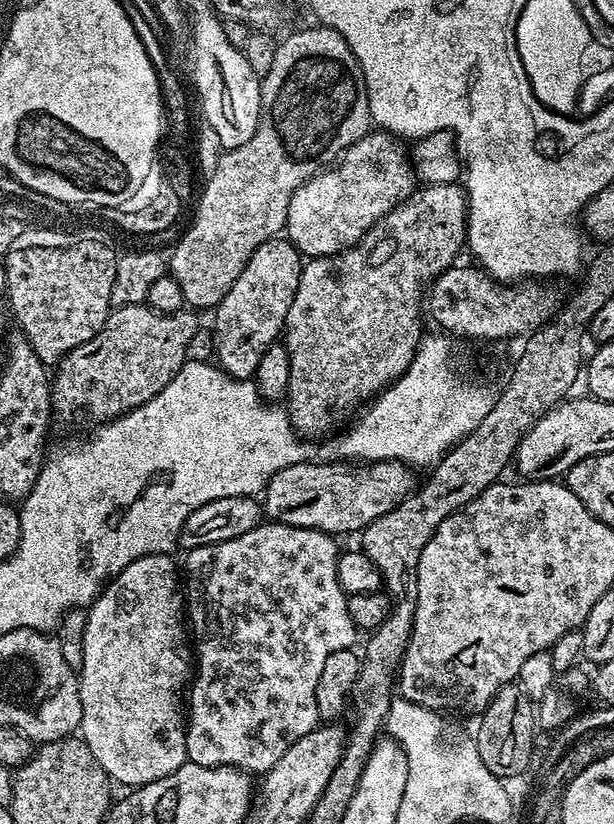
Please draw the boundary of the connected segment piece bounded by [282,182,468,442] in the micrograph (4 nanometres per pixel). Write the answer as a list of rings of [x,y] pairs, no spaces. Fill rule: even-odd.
[[[432,182],[423,188],[417,187],[407,200],[403,201],[390,214],[383,216],[367,236],[355,244],[353,248],[348,248],[345,252],[339,252],[333,256],[318,256],[309,259],[300,269],[300,281],[298,282],[298,294],[294,294],[294,302],[290,302],[290,310],[284,319],[284,330],[282,342],[288,348],[290,358],[290,382],[286,393],[286,411],[288,417],[292,419],[292,429],[296,435],[305,441],[320,440],[336,423],[340,420],[340,415],[347,408],[352,408],[355,404],[364,406],[373,398],[380,395],[389,384],[393,384],[410,366],[412,359],[420,348],[422,331],[420,332],[420,312],[422,316],[422,305],[426,300],[426,293],[433,280],[438,279],[448,268],[457,263],[456,255],[460,248],[465,247],[468,235],[468,198],[459,183],[442,184],[446,182]]]

